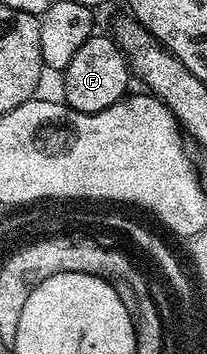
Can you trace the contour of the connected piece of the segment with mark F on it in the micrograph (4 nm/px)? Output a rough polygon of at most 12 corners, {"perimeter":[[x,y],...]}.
{"perimeter":[[100,32],[62,72],[63,101],[102,112],[129,93],[126,55]]}

